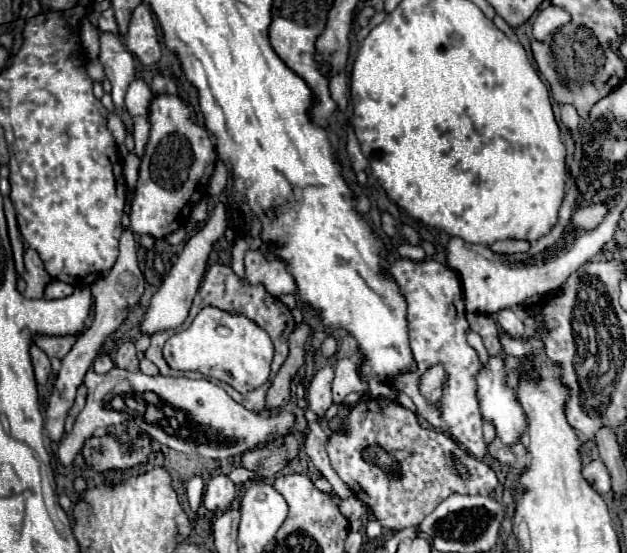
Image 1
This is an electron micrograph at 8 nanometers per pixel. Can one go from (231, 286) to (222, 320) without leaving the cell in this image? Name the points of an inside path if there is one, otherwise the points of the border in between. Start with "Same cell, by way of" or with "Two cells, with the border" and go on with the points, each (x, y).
Two cells, with the border (185, 326), (193, 322), (193, 319), (203, 307), (212, 305), (220, 307), (225, 311), (243, 313), (249, 319), (253, 319), (261, 328)

